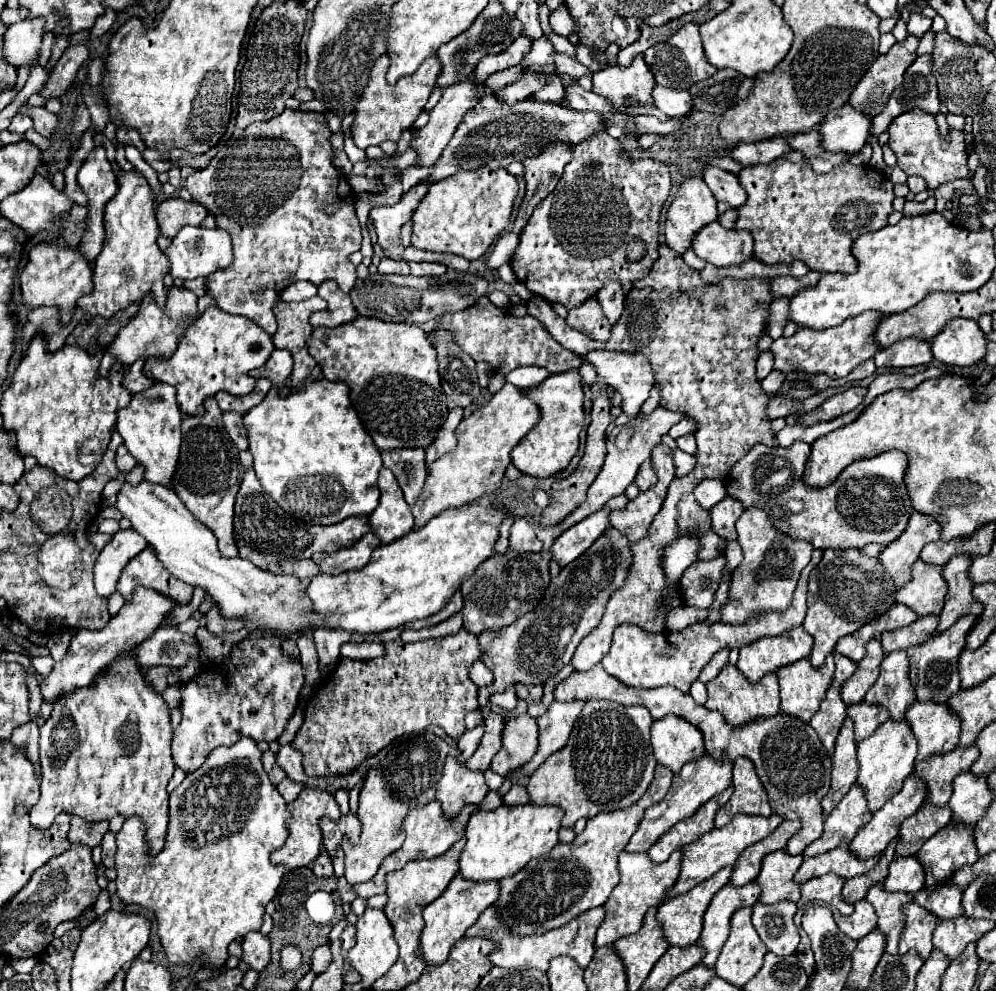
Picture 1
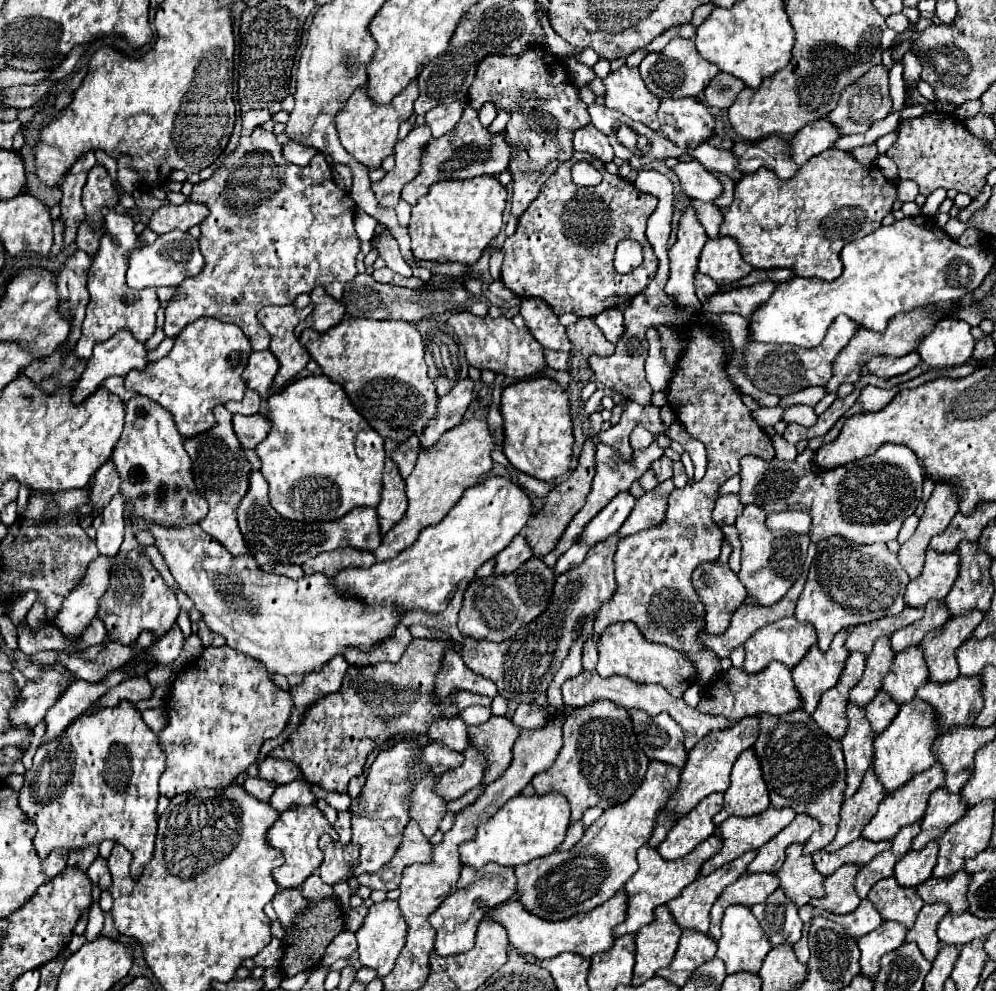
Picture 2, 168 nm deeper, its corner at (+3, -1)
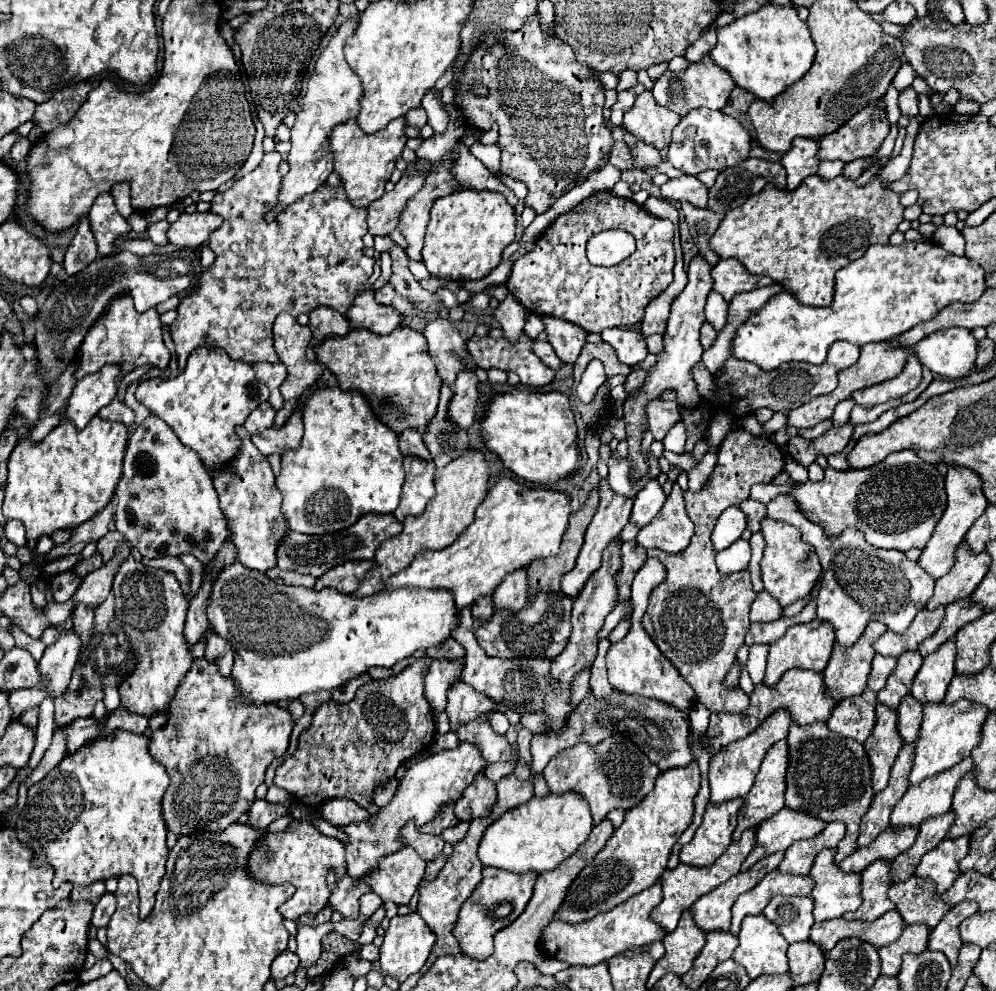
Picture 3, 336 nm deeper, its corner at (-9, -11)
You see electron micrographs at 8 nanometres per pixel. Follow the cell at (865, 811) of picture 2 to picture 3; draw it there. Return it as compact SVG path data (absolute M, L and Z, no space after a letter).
M904 744L894 762L888 786L874 796L870 810L862 818L858 846L870 844L882 830L886 830L890 826L890 812L892 812L894 804L904 796L904 792L910 784L908 778L910 778L912 760L914 760L914 744Z

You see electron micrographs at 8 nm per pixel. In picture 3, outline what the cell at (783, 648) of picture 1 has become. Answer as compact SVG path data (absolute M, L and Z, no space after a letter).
M816 618L808 624L798 624L798 626L788 628L788 632L780 640L770 644L764 684L774 686L782 678L782 674L790 668L808 668L808 670L822 672L822 668L826 668L828 658L832 654L832 646L834 646L834 630L828 622L822 622Z

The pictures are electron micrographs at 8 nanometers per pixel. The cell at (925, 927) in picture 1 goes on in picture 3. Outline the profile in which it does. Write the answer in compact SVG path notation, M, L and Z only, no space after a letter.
M962 902L962 904L954 906L944 916L944 920L932 930L932 934L930 934L930 946L928 948L930 950L944 952L948 956L950 964L954 966L956 964L956 958L958 958L958 952L962 948L958 926L960 926L962 920L970 918L976 912L978 912L978 904L974 904L974 902Z

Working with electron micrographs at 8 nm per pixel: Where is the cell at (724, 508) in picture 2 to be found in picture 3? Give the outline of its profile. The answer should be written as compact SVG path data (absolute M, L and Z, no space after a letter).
M746 500L740 504L742 512L746 514L746 520L748 520L748 528L752 532L760 532L760 520L766 516L766 506L758 500Z

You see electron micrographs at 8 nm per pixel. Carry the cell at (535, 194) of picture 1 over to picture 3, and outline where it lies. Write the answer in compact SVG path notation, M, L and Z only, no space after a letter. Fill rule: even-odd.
M538 12L532 14L516 32L498 30L482 36L482 40L474 46L474 52L468 56L462 76L458 78L458 94L456 108L464 114L466 124L482 132L498 124L496 144L502 150L502 174L528 186L524 202L532 206L536 214L546 212L562 194L582 184L592 170L608 164L614 138L602 124L604 86L596 78L594 70L574 60L574 52L566 42L556 38L552 32L542 32ZM474 80L480 80L488 88L488 96L474 96L468 92L468 86Z

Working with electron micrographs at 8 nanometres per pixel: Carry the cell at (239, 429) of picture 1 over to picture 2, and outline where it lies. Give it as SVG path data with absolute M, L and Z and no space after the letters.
M234 414L232 422L234 422L234 432L244 448L256 448L270 430L270 422L266 422L262 414L254 414L254 416Z

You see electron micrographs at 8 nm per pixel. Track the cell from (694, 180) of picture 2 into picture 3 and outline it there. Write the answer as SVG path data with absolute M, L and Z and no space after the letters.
M680 176L662 184L660 194L668 202L690 202L692 206L706 208L708 188L696 176Z

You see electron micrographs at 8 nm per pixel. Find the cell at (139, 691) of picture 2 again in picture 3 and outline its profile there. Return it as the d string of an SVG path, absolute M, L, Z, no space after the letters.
M94 718L74 720L66 730L66 756L72 756L78 748L82 748L88 740L96 738L98 732L104 730L104 724L98 724Z

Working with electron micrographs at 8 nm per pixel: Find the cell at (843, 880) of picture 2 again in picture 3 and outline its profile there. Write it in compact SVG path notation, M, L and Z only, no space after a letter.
M876 860L862 872L862 906L856 912L848 912L848 920L876 920L888 910L896 908L888 898L890 888L890 862Z

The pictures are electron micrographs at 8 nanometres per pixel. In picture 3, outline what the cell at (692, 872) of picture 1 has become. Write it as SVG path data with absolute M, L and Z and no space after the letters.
M782 808L780 812L772 814L768 820L764 820L756 830L756 848L750 852L750 856L742 864L742 872L748 870L752 864L756 864L760 858L770 856L778 850L786 850L798 840L814 838L826 828L824 820L812 818L804 812Z

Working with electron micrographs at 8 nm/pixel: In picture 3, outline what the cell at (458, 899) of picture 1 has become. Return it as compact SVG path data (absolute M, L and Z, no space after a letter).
M484 868L484 878L472 892L472 896L464 902L458 924L454 928L454 936L460 940L462 954L476 958L476 960L486 960L494 952L494 934L506 926L510 926L524 910L526 904L532 898L536 874L534 872L502 872L498 868Z

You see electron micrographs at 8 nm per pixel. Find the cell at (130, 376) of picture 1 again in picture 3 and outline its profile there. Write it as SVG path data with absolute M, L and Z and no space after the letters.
M112 400L108 406L104 406L100 412L98 412L98 416L104 420L110 420L110 422L122 422L122 424L126 424L126 426L130 426L132 422L134 422L134 412L128 408L128 406L124 406L124 402L120 402L120 400Z

